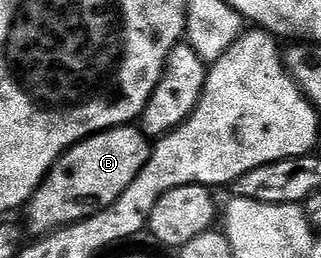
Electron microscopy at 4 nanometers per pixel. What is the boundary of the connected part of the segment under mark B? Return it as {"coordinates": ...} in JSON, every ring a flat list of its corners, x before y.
{"coordinates":[[136,126,108,128,80,141,56,161,44,181,36,187,36,193,26,205,27,231,36,238,47,236,57,228,76,224,79,220,90,218,95,212,106,210,118,202,118,198,122,198,122,190,126,190,126,186,138,178,151,153,149,137]]}

